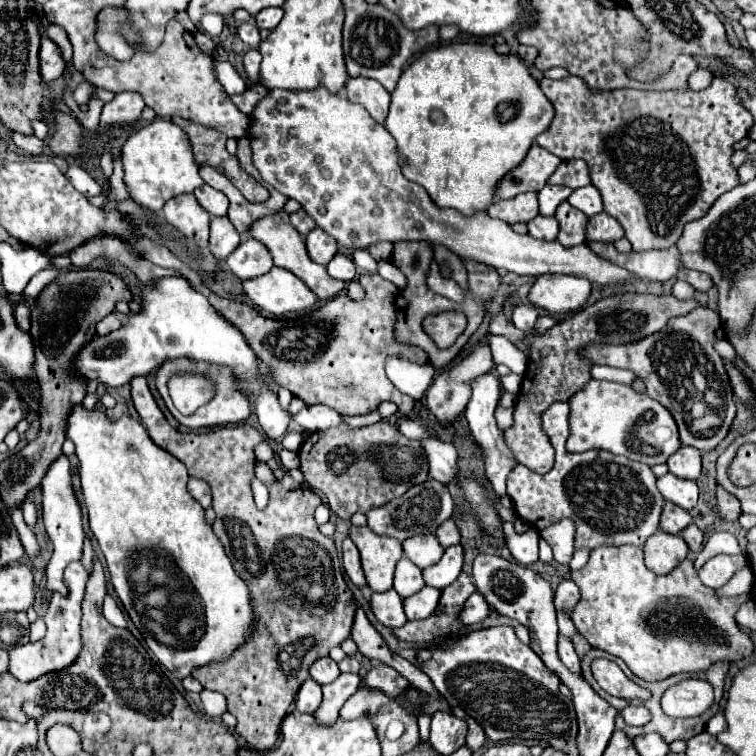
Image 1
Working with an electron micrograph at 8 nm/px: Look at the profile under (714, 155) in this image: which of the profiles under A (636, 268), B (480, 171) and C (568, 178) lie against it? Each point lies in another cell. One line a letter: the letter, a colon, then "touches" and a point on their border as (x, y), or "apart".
A: touches (653, 248)
B: touches (552, 108)
C: touches (584, 162)

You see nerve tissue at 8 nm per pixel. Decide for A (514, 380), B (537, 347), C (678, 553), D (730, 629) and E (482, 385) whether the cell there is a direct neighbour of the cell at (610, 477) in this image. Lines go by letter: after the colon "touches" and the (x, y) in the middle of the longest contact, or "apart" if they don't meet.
A: apart
B: touches (548, 440)
C: touches (649, 536)
D: touches (617, 544)
E: touches (507, 476)

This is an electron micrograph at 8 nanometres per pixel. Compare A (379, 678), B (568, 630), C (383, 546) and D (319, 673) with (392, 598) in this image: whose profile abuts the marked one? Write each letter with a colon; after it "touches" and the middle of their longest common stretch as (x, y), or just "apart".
A: apart
B: apart
C: touches (383, 591)
D: apart

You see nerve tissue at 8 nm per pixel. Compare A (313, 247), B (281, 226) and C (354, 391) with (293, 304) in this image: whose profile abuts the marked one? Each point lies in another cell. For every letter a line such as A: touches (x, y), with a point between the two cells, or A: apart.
A: apart
B: touches (300, 280)
C: touches (286, 314)

